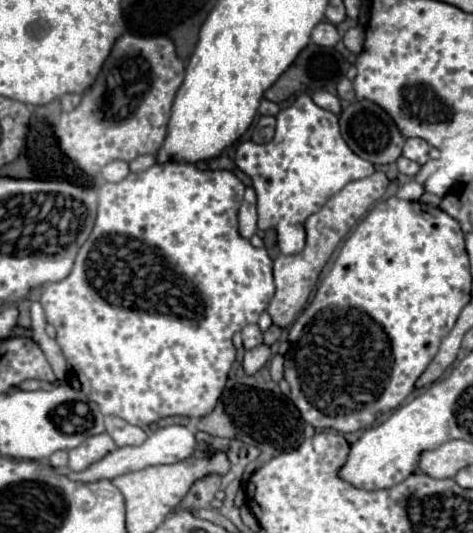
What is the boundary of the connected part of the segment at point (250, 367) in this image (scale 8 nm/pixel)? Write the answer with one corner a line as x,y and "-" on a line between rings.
259,344
253,350
247,350
245,358
243,358
243,370
245,370
245,374
259,372
259,368
269,360
269,356
271,356
271,348
265,346
265,344

